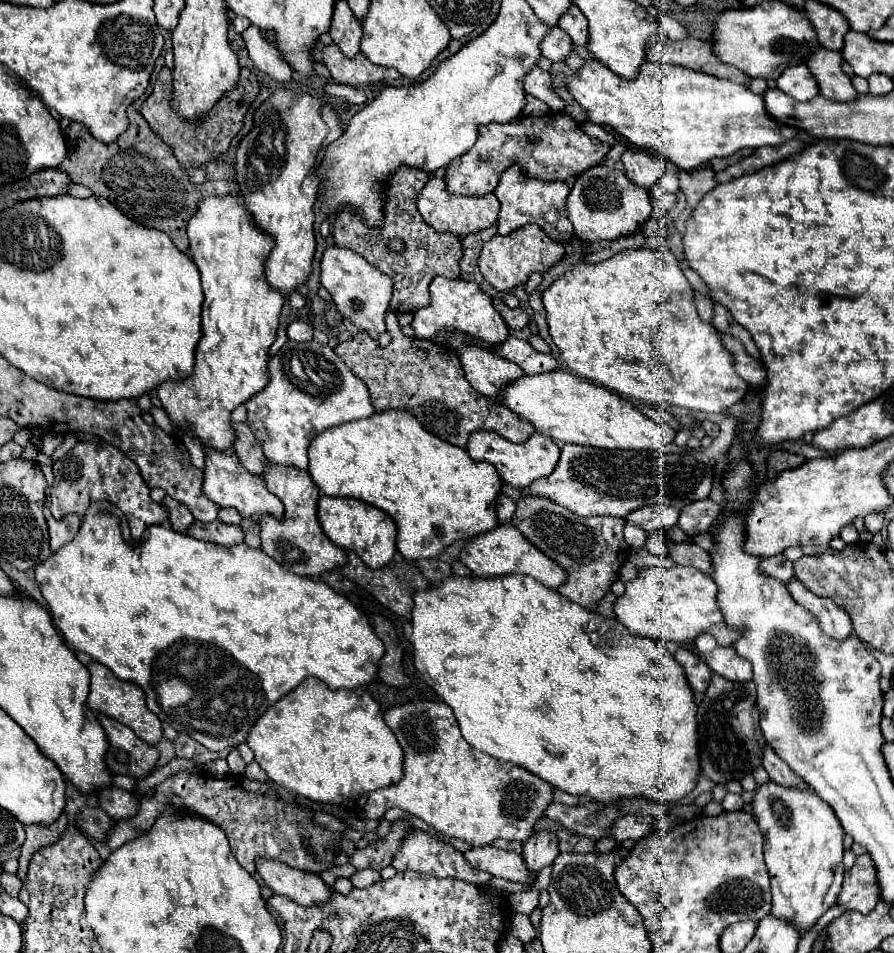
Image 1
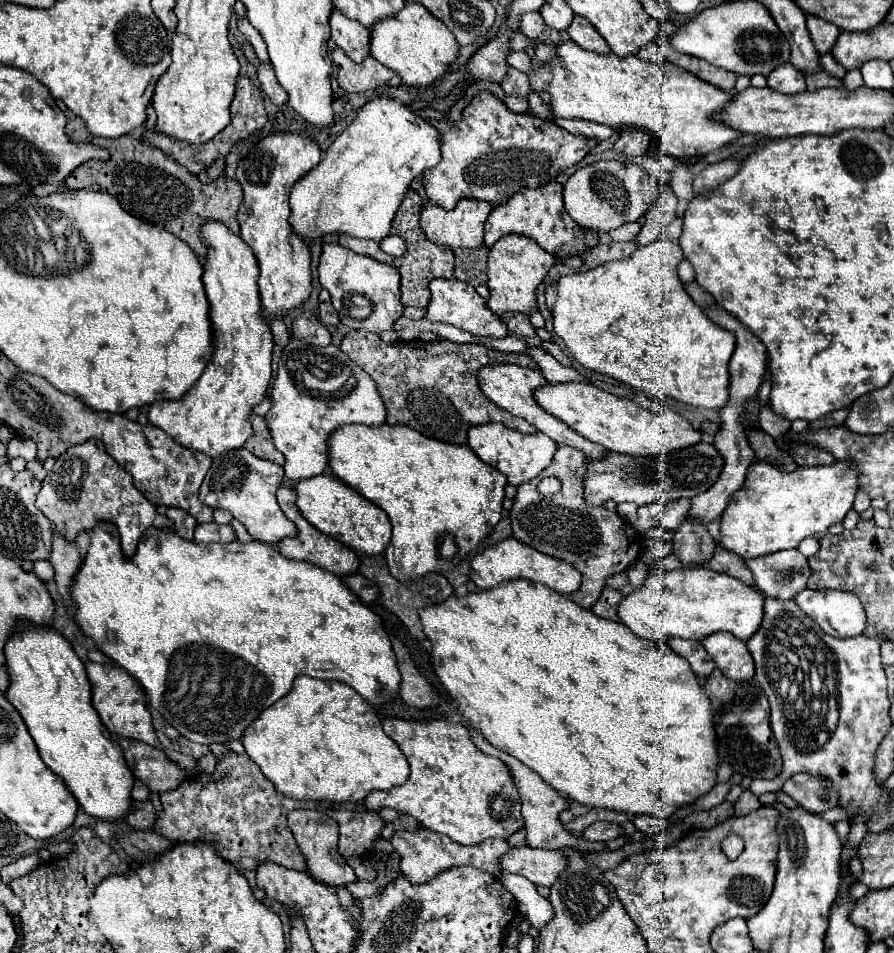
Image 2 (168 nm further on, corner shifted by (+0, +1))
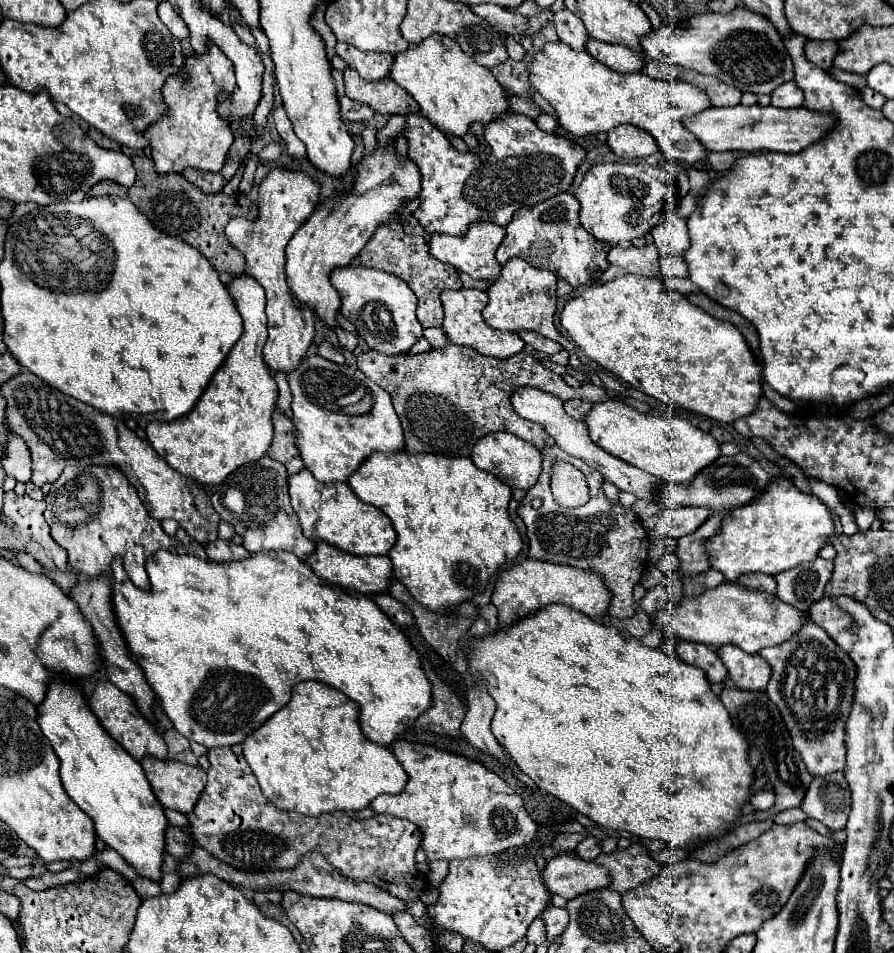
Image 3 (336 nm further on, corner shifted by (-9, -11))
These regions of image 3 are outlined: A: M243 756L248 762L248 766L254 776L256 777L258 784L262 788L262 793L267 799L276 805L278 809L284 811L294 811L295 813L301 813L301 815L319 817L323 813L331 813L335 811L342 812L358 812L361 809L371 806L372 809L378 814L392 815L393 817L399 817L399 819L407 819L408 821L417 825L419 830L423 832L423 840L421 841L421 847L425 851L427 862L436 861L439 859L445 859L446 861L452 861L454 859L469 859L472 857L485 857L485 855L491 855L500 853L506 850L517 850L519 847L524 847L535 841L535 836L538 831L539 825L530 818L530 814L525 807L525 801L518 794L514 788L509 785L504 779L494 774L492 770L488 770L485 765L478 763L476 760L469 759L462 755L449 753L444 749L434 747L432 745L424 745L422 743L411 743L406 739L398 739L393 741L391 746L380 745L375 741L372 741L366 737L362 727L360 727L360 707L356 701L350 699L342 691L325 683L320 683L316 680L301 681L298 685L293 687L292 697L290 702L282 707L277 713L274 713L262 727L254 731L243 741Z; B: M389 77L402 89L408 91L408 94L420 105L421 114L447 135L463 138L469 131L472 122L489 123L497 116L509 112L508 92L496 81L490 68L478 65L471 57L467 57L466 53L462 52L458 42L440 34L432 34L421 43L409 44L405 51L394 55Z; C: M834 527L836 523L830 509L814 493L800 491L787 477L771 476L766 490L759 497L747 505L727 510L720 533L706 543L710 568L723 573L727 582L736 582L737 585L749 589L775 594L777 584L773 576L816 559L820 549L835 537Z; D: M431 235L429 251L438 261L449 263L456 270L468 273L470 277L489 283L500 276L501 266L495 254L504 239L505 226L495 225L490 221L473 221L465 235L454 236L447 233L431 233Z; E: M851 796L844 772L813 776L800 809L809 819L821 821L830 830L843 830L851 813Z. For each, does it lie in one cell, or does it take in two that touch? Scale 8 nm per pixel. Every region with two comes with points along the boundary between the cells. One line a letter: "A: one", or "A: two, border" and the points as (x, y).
A: two, border (391, 746), (395, 759), (407, 775), (407, 782), (400, 792), (380, 794), (370, 805)
B: one
C: two, border (772, 576), (758, 571), (750, 571), (740, 574), (735, 579), (736, 581)
D: one
E: one

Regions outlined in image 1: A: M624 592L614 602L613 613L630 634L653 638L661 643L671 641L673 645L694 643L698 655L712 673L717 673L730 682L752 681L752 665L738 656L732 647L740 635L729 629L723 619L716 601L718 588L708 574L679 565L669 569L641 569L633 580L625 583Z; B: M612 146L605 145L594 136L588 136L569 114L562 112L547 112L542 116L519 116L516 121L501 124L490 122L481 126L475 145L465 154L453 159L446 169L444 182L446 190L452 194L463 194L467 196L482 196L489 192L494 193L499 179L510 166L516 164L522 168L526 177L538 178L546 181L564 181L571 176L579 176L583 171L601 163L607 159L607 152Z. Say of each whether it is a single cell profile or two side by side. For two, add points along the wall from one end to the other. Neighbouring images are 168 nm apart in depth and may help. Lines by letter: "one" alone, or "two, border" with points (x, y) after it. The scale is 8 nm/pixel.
A: two, border (694, 642), (693, 640), (700, 633), (707, 632), (721, 645), (731, 646)
B: one

